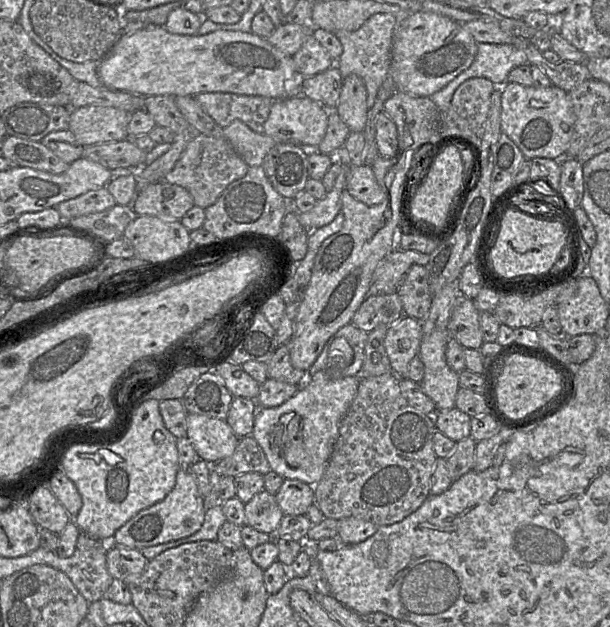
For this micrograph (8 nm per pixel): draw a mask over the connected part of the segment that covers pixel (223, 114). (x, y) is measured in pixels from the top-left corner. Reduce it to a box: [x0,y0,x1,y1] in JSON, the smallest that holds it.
[194,92,273,133]

